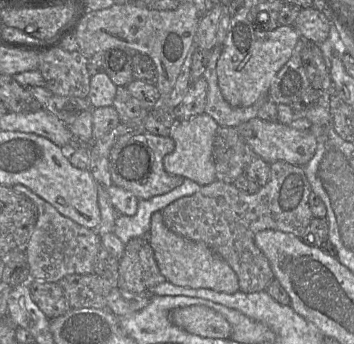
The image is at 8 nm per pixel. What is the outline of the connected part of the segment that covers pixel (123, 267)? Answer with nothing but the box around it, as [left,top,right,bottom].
[116,237,165,293]

